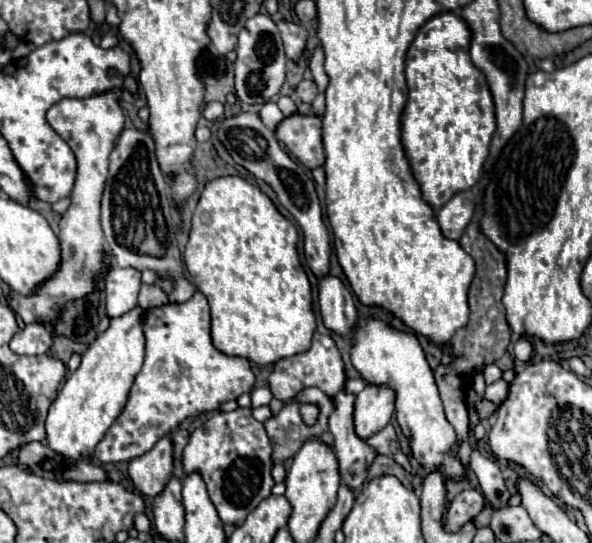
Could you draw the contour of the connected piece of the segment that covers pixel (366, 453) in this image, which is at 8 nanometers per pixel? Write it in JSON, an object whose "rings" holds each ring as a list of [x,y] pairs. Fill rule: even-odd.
{"rings":[[[342,387],[338,395],[332,397],[332,401],[334,401],[334,413],[328,419],[328,427],[334,437],[334,451],[340,463],[342,483],[346,483],[350,489],[356,491],[362,487],[368,467],[376,457],[376,451],[370,445],[366,445],[366,441],[360,439],[354,431],[356,395],[348,393]]]}

